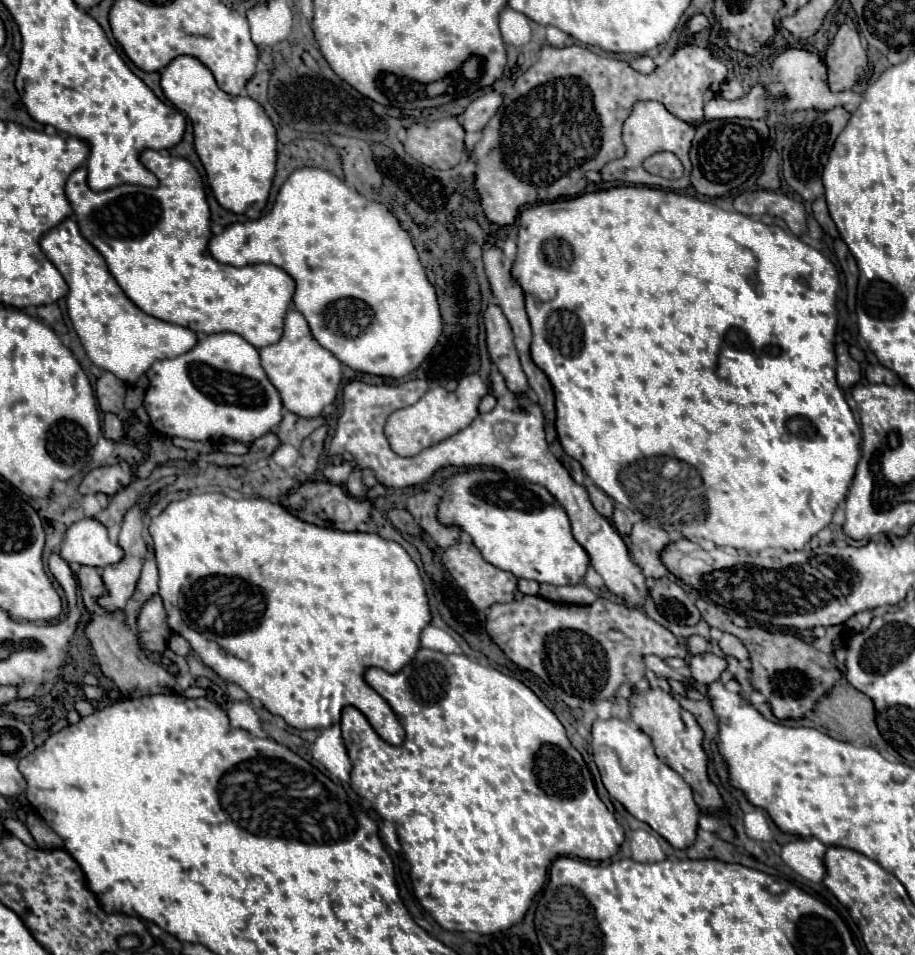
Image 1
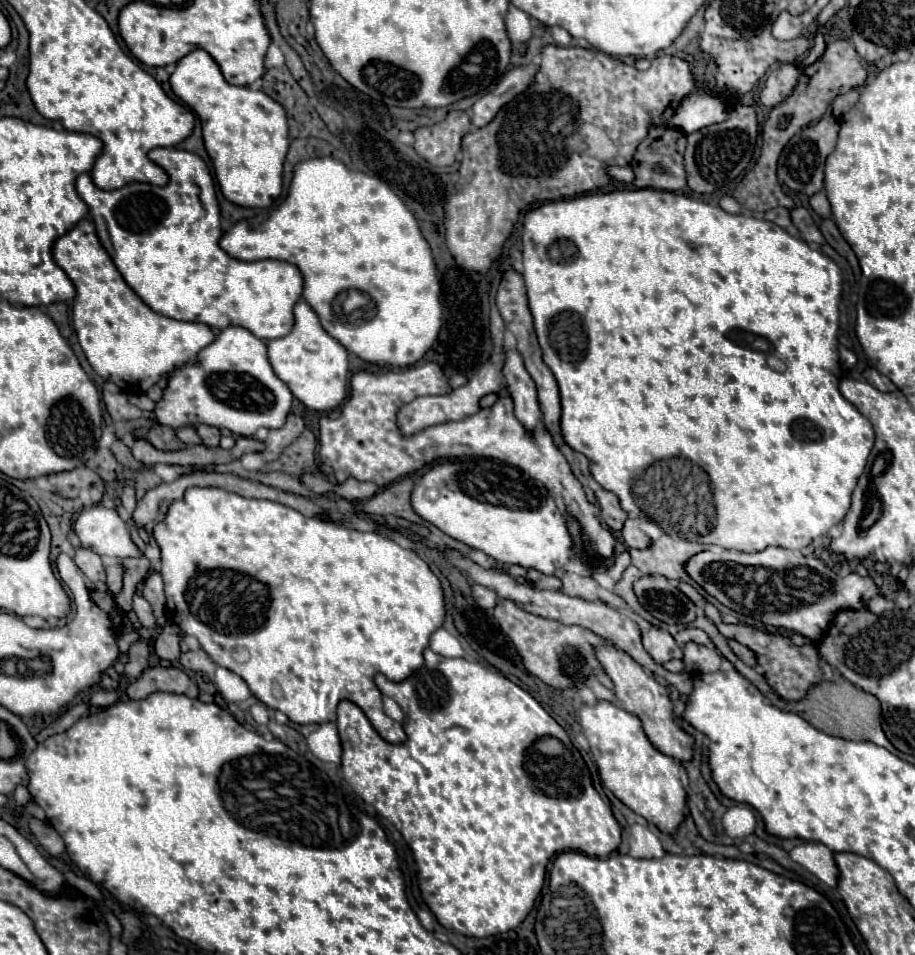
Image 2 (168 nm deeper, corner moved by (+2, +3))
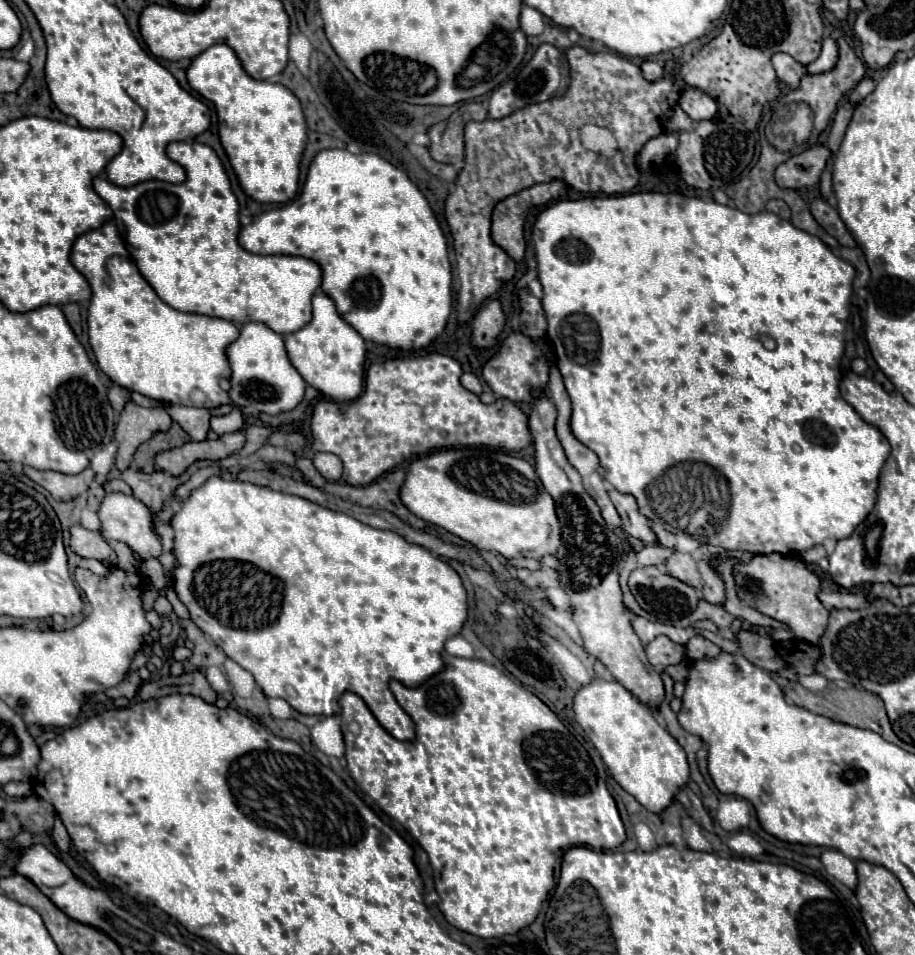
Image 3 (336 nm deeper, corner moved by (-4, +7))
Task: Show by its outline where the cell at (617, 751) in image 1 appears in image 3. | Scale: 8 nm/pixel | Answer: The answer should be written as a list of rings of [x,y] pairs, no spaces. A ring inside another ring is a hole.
[[[594,677],[574,695],[574,715],[578,725],[590,737],[610,775],[648,811],[666,809],[680,787],[688,783],[688,761],[680,743],[656,721],[650,707],[638,701],[618,681]]]

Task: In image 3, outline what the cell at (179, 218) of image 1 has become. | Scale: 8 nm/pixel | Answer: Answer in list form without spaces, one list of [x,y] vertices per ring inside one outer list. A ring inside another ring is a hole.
[[[170,143],[168,157],[180,163],[188,177],[180,185],[144,181],[134,187],[118,187],[106,179],[96,179],[96,193],[110,205],[114,211],[116,225],[128,243],[128,251],[134,257],[144,279],[154,287],[158,297],[170,307],[186,313],[200,313],[208,317],[220,317],[236,325],[258,321],[268,325],[280,335],[294,333],[302,329],[312,319],[312,295],[322,283],[322,269],[318,263],[306,257],[290,255],[254,255],[240,249],[238,243],[238,199],[232,191],[230,179],[224,171],[222,161],[216,151],[202,143]]]

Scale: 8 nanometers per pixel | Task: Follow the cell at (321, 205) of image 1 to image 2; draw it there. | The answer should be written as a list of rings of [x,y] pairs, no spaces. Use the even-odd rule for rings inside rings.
[[[316,157],[316,159],[308,159],[302,161],[294,167],[294,177],[290,181],[290,189],[286,199],[276,207],[270,209],[264,215],[256,215],[252,219],[242,219],[238,221],[230,231],[226,231],[220,237],[220,247],[234,259],[240,261],[260,261],[260,259],[278,259],[278,261],[288,261],[292,265],[296,265],[304,277],[304,301],[314,309],[314,313],[320,319],[320,325],[324,327],[324,331],[336,339],[340,345],[346,347],[348,353],[358,355],[360,359],[368,361],[368,363],[376,363],[376,365],[394,365],[394,367],[408,367],[418,363],[424,353],[432,347],[432,343],[436,341],[438,333],[440,333],[440,325],[442,325],[442,307],[440,307],[440,281],[436,277],[436,265],[432,259],[432,251],[428,247],[428,243],[424,241],[418,223],[414,219],[414,215],[406,209],[406,205],[400,201],[400,197],[384,183],[378,181],[376,177],[370,177],[366,173],[360,171],[350,171],[344,163],[332,159],[332,157]]]

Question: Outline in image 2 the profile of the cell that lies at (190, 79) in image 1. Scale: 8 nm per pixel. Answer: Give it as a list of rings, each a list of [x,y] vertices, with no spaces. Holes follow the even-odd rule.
[[[202,49],[176,63],[170,87],[202,121],[204,147],[212,159],[222,195],[240,207],[270,207],[282,193],[282,163],[288,151],[284,109],[262,91],[228,85],[216,61]]]

